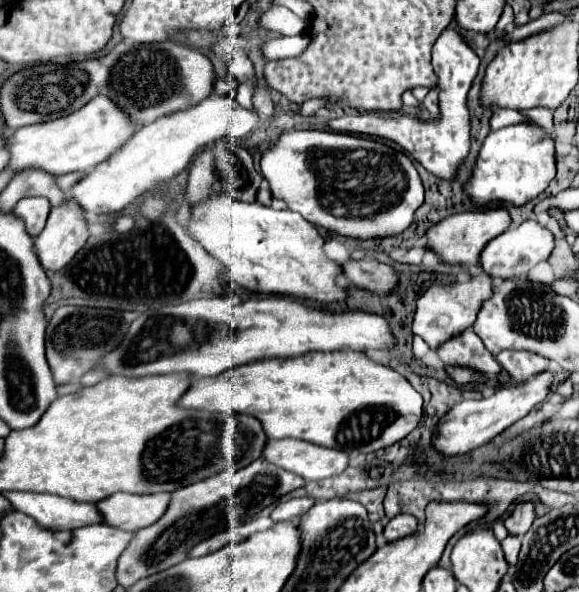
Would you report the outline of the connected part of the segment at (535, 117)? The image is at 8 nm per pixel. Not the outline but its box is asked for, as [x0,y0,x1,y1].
[523,108,555,140]

